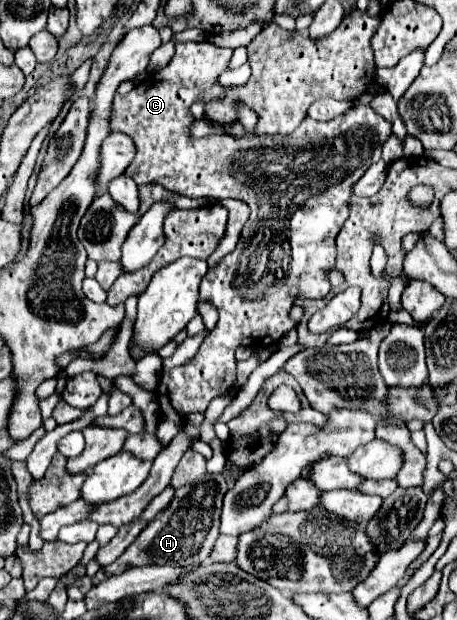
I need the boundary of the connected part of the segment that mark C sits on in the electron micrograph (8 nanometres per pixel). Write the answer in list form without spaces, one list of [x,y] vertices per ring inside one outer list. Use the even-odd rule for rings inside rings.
[[[176,42],[176,54],[172,56],[170,64],[166,68],[162,68],[160,72],[156,74],[150,74],[146,76],[132,92],[128,92],[126,96],[120,96],[116,94],[114,98],[114,108],[112,108],[112,118],[110,118],[110,124],[112,124],[112,131],[124,132],[128,134],[134,144],[136,144],[136,158],[132,160],[132,164],[126,168],[126,174],[136,182],[136,184],[160,184],[164,186],[166,190],[170,192],[180,192],[180,194],[186,194],[188,198],[216,198],[216,200],[222,200],[224,198],[224,176],[232,176],[236,182],[238,182],[238,192],[240,194],[232,194],[232,198],[236,200],[242,200],[250,206],[252,214],[250,214],[250,220],[246,222],[244,230],[242,230],[242,236],[236,244],[236,250],[230,252],[228,256],[224,256],[214,268],[208,268],[206,276],[202,278],[202,284],[199,287],[199,302],[207,300],[212,302],[218,310],[219,319],[214,327],[214,330],[210,330],[204,338],[204,342],[200,344],[200,350],[198,354],[184,366],[176,368],[176,370],[166,370],[164,372],[164,378],[162,378],[162,388],[166,390],[166,398],[168,398],[168,412],[164,410],[164,414],[160,414],[160,420],[158,420],[158,428],[156,428],[156,436],[158,440],[162,440],[162,444],[166,446],[186,424],[186,416],[190,412],[202,412],[208,408],[208,404],[220,396],[220,394],[226,394],[232,386],[234,386],[234,380],[236,380],[236,360],[234,360],[234,350],[238,346],[254,346],[260,342],[260,348],[268,348],[270,344],[278,342],[288,330],[294,328],[292,320],[288,318],[288,310],[290,310],[290,304],[294,302],[292,296],[290,296],[290,288],[300,288],[300,294],[302,298],[324,298],[328,292],[330,292],[330,284],[328,284],[328,278],[326,278],[326,270],[334,266],[334,260],[336,260],[336,236],[342,228],[342,224],[346,222],[348,214],[350,214],[350,196],[352,196],[352,186],[364,176],[364,172],[380,160],[380,150],[382,150],[382,144],[386,142],[386,138],[390,136],[390,122],[384,120],[382,116],[378,116],[370,106],[364,106],[364,104],[356,104],[352,106],[346,114],[330,120],[330,122],[316,122],[312,118],[304,118],[304,122],[290,134],[290,136],[260,136],[260,138],[248,138],[248,140],[242,140],[242,138],[236,138],[236,136],[228,136],[228,134],[220,134],[220,136],[210,136],[206,140],[192,140],[190,134],[188,134],[188,126],[192,124],[192,116],[188,112],[190,104],[194,104],[196,100],[200,100],[214,84],[216,84],[216,100],[222,100],[226,96],[226,88],[218,84],[218,76],[228,70],[228,62],[232,58],[232,50],[228,48],[220,48],[220,46],[214,46],[210,42]]]

